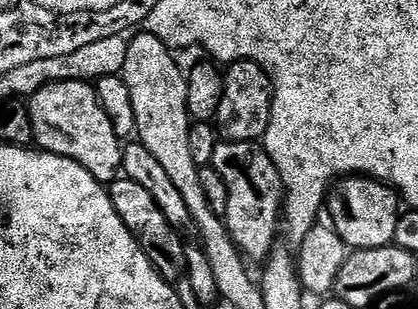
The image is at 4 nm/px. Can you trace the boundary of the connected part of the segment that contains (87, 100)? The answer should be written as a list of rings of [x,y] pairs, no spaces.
[[[55,81],[47,84],[45,89],[38,90],[29,98],[28,108],[30,118],[34,123],[34,135],[37,148],[55,153],[61,157],[72,159],[83,165],[91,175],[103,183],[113,183],[119,180],[123,172],[123,142],[118,142],[118,133],[114,130],[114,121],[108,110],[102,106],[93,84],[84,81]]]

